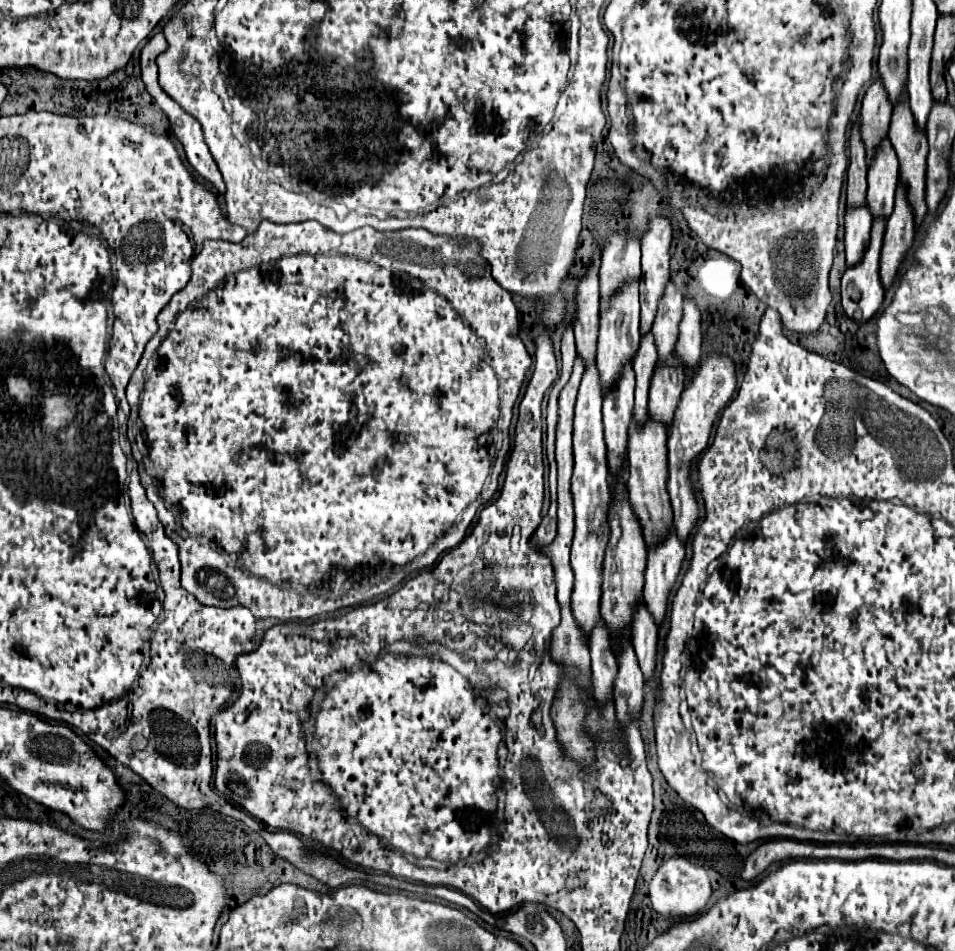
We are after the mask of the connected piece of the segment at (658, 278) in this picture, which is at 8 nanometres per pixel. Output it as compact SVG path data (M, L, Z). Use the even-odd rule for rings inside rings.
M654 216L648 230L642 234L642 278L640 278L640 306L642 320L640 332L650 330L658 298L664 290L664 282L670 278L670 242L672 226L664 216Z

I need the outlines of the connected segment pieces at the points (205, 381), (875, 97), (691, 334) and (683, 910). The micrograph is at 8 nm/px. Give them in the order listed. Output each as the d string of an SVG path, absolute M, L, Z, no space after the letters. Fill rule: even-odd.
M262 220L258 230L254 234L248 234L238 244L232 244L228 240L206 240L202 244L200 254L192 260L192 278L190 278L188 286L182 288L180 292L176 292L172 296L172 302L158 314L158 332L152 340L158 342L158 352L157 350L145 348L134 371L134 376L132 376L132 380L126 388L126 397L132 409L132 412L130 410L129 422L135 425L139 416L139 420L144 427L144 430L140 428L134 434L132 454L134 454L134 460L138 462L142 486L152 494L150 502L154 504L154 508L158 512L158 518L164 524L166 536L178 544L180 564L182 564L182 586L206 606L232 608L236 604L242 604L242 606L250 608L250 612L256 618L276 618L276 620L282 620L282 622L284 620L308 620L308 618L314 618L314 616L326 616L326 614L336 612L338 608L370 602L374 596L386 594L388 590L398 586L404 578L408 578L416 570L432 566L442 552L446 552L446 550L450 550L450 548L454 548L456 544L462 542L462 538L466 534L466 528L474 520L478 508L484 506L494 496L494 492L498 490L498 476L504 468L504 456L510 448L508 428L510 428L510 420L512 420L512 408L514 408L514 402L520 394L526 372L532 366L532 358L526 352L526 346L522 344L522 340L518 336L518 310L512 302L512 296L510 296L508 290L504 290L492 278L490 266L488 266L488 262L484 262L484 258L480 258L480 254L476 254L476 246L472 246L472 242L468 242L468 246L452 246L452 242L444 242L444 238L436 238L434 234L428 234L426 230L420 230L420 228L406 228L406 230L398 230L398 232L376 232L374 228L360 228L360 230L348 232L348 234L336 234L336 232L324 228L318 222L274 224L270 220ZM151 360L154 368L150 372L150 378L146 380L146 370ZM144 432L148 434L148 440L152 440L152 444L154 442L156 444L150 446L148 454L144 454L144 458L142 458L140 448L146 444L144 442Z
M878 78L872 82L864 94L862 100L862 134L864 134L864 144L868 154L872 154L872 146L876 146L876 138L880 134L888 134L888 122L892 114L892 102L888 98L888 92Z
M684 298L682 304L682 320L680 320L680 336L676 342L676 354L684 362L684 368L694 368L702 354L702 322L700 310L694 298Z
M672 856L660 864L654 878L650 880L650 900L662 916L694 916L700 912L712 894L708 874L702 866L692 864L684 856Z

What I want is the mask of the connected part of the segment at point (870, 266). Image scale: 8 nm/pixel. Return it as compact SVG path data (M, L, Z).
M876 218L872 222L872 232L870 232L870 244L862 256L862 260L854 266L850 266L844 276L842 276L842 308L846 312L848 318L852 320L858 320L858 322L866 322L870 320L882 300L884 300L884 286L880 282L880 250L882 250L882 238L884 238L884 228L886 228L886 222L884 218Z

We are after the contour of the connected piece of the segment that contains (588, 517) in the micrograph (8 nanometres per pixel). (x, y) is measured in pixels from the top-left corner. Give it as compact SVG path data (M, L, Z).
M590 362L584 370L574 416L574 474L572 474L572 498L576 510L576 534L572 544L572 570L576 576L572 592L572 608L576 622L588 636L592 622L600 616L600 558L604 558L604 542L608 542L608 526L604 526L604 506L608 506L608 464L606 442L602 428L602 384L596 362Z

